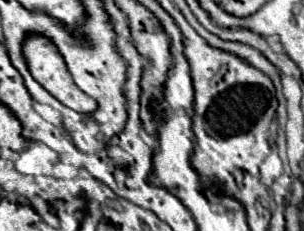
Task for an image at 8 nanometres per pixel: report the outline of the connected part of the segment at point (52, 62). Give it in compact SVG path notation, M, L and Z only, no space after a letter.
M29 36L25 40L25 58L29 62L29 72L33 74L33 78L47 92L51 92L61 103L83 114L91 114L91 112L95 112L99 108L93 98L89 98L87 94L83 94L81 90L77 90L77 86L73 84L67 68L63 66L63 58L57 54L57 50L53 50L53 44L47 38L43 38L43 36Z

